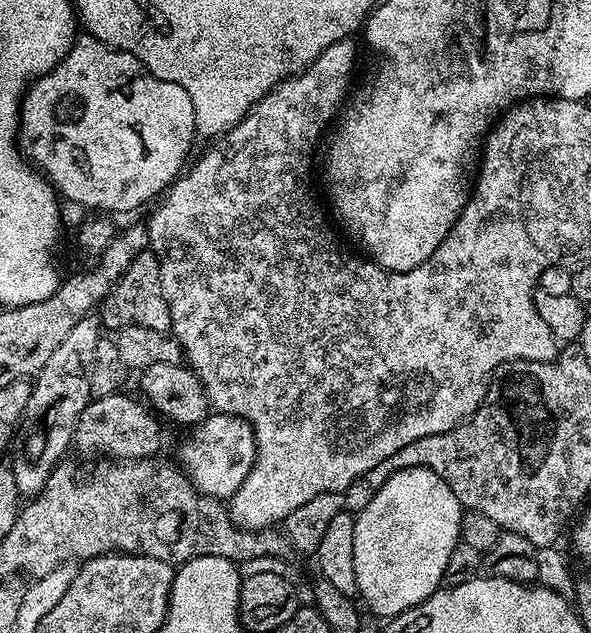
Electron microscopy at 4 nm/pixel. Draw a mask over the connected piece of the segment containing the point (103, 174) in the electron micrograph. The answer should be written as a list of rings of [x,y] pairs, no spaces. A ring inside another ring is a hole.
[[[86,33],[80,34],[72,42],[65,58],[48,75],[42,75],[38,81],[32,82],[28,86],[21,104],[21,127],[22,130],[27,130],[28,141],[35,143],[37,150],[43,151],[47,147],[45,171],[52,184],[57,188],[58,194],[64,200],[76,203],[84,209],[96,207],[99,213],[107,213],[103,211],[135,211],[142,203],[149,202],[154,195],[157,197],[166,192],[167,188],[179,178],[184,170],[183,162],[186,161],[187,154],[191,151],[191,142],[197,139],[193,101],[181,85],[152,75],[134,52],[121,51],[118,47],[108,47],[101,40]]]

